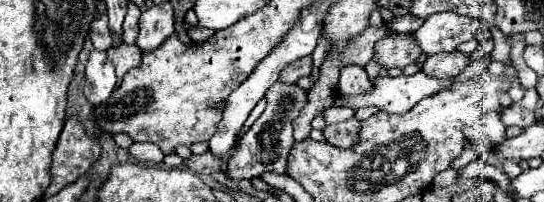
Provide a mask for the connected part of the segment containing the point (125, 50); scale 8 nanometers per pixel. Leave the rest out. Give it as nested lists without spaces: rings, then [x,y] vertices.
[[[122,44],[122,46],[118,46],[118,48],[108,50],[108,58],[110,58],[110,62],[116,66],[116,76],[118,76],[118,86],[120,86],[124,74],[126,74],[130,68],[138,66],[138,62],[140,62],[140,58],[142,58],[142,50],[140,50],[136,44]]]

